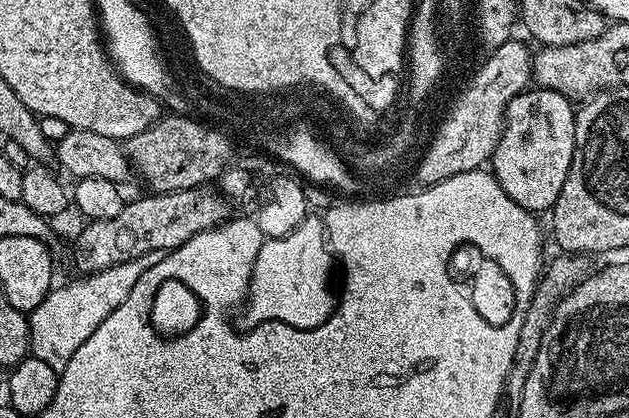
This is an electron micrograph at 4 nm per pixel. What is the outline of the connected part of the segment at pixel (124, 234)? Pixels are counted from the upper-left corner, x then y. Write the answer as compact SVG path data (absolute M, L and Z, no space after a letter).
M214 187L181 189L175 193L154 193L150 197L127 200L120 215L83 224L74 241L74 265L78 273L99 273L108 267L128 263L145 253L179 249L188 239L209 229L216 229L231 220L232 205Z

